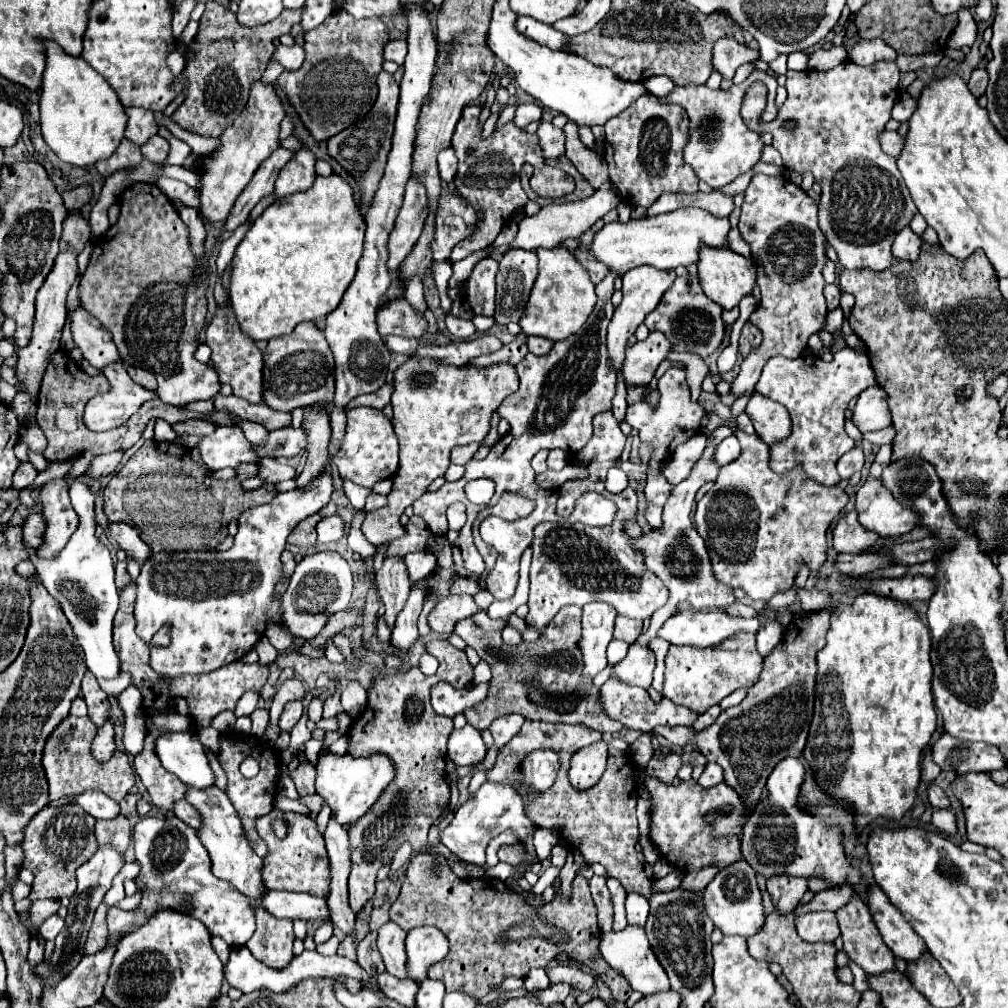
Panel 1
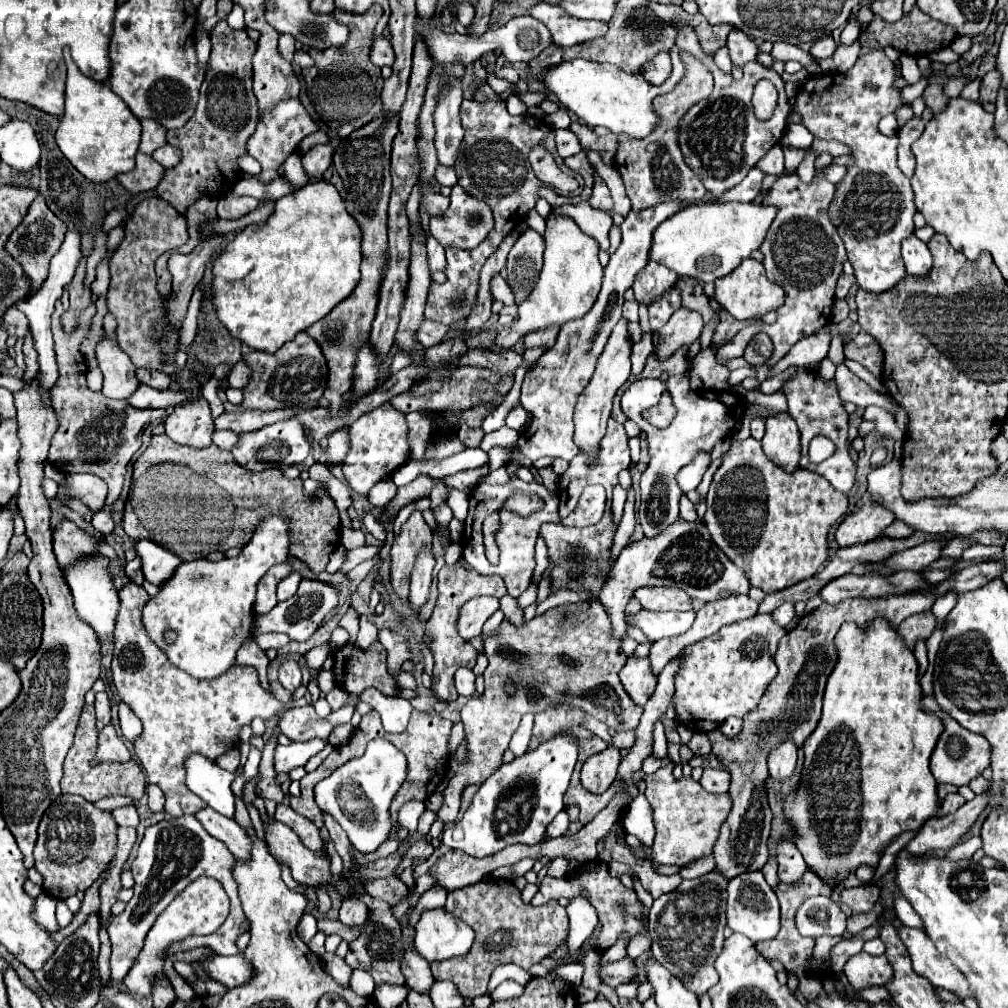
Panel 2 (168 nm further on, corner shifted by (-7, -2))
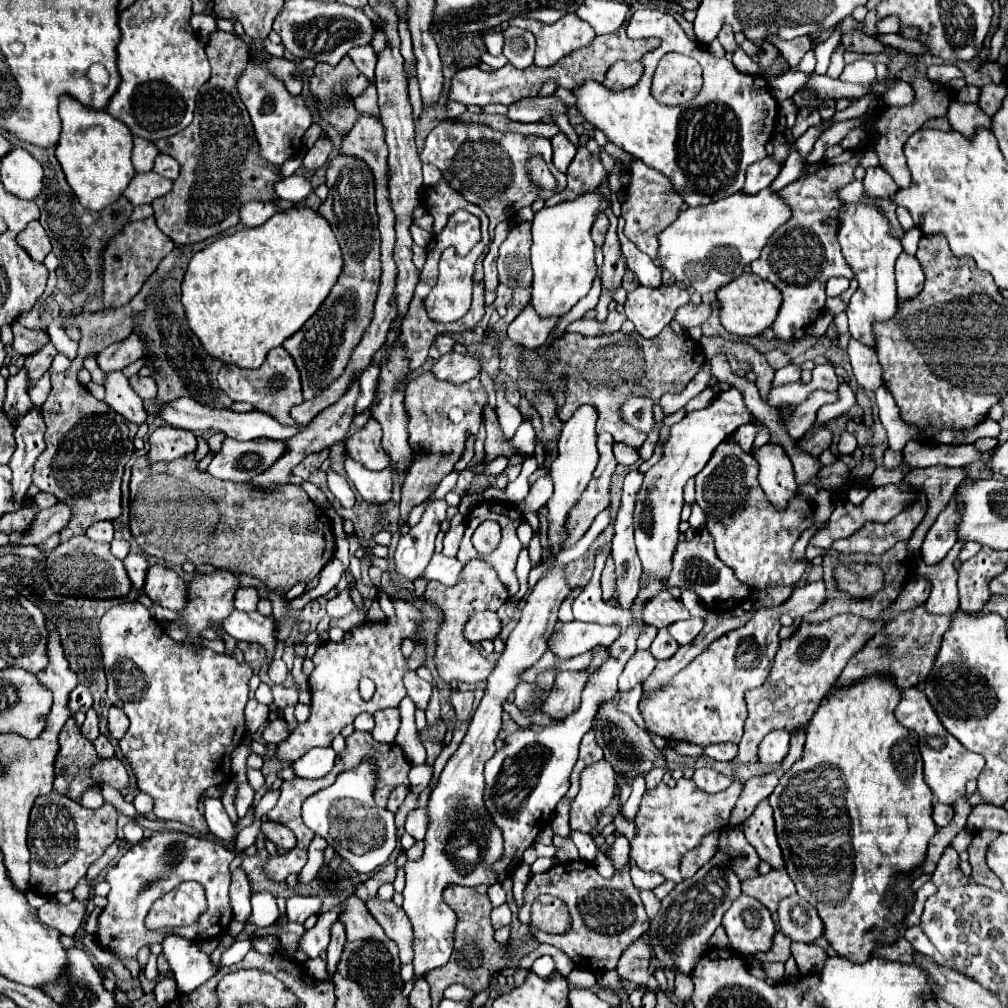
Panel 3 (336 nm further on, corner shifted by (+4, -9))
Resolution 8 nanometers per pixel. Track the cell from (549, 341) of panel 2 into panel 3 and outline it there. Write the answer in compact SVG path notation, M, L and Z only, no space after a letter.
M527 303L527 307L511 321L507 337L517 345L535 349L549 339L555 325L557 325L557 317L541 317Z

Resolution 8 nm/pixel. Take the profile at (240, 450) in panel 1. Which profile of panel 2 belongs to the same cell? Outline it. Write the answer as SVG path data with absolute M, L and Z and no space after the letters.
M220 430L220 432L214 432L214 444L220 446L220 450L232 450L236 446L236 442L240 442L238 434L232 432L232 430Z

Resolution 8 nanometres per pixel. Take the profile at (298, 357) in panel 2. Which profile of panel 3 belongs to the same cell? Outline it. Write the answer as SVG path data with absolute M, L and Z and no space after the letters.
M283 347L271 349L269 357L265 359L265 365L261 365L261 369L241 369L241 367L233 367L233 365L223 365L219 371L219 387L233 401L247 401L257 411L269 413L275 419L279 419L281 423L285 423L289 419L291 407L295 407L303 401L299 371L297 371L291 355Z

